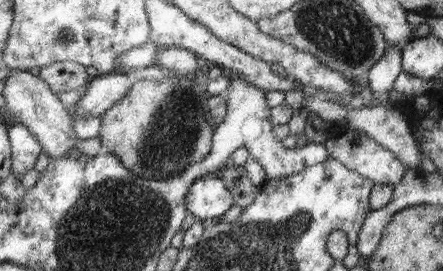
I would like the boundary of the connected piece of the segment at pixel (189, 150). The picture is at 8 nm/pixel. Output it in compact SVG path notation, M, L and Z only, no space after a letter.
M172 73L158 80L139 80L102 115L101 145L140 176L168 180L204 160L213 147L212 128L192 90L192 75Z

